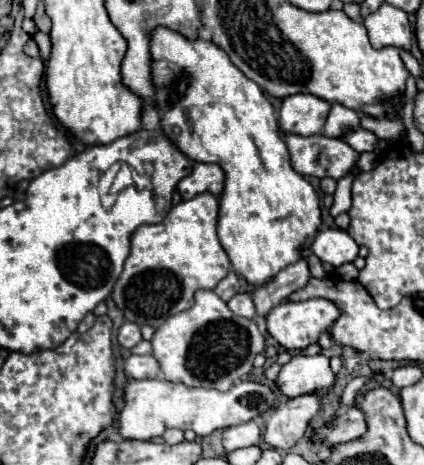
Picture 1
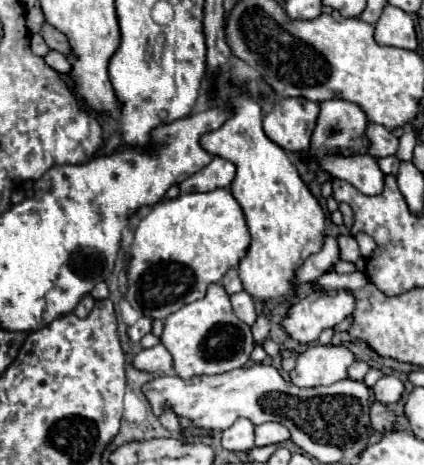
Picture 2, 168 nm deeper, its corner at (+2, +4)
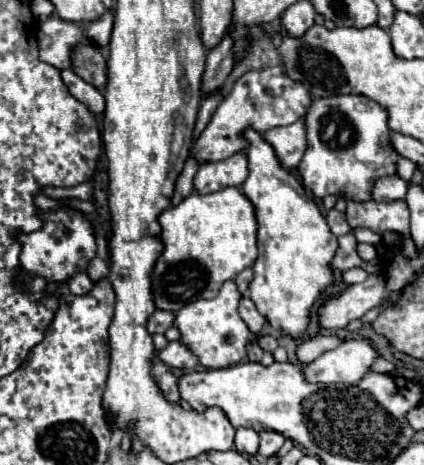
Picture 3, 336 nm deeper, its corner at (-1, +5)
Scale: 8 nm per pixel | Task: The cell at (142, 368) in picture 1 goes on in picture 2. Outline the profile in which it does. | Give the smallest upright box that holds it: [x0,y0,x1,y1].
[134,344,174,376]

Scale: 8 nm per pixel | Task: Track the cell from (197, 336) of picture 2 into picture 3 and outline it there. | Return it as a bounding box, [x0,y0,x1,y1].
[175,281,251,369]

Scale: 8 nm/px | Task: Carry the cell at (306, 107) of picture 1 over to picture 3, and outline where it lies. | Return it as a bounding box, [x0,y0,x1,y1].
[263,119,307,169]

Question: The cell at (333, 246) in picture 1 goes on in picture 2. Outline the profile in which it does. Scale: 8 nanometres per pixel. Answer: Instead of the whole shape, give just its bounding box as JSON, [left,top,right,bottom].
[338,236,360,262]

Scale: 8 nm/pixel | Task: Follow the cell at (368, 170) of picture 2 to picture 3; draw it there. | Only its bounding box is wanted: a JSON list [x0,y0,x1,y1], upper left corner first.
[371,175,407,201]

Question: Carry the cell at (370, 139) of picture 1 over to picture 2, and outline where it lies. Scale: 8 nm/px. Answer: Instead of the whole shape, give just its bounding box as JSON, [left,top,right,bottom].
[366,124,398,158]

